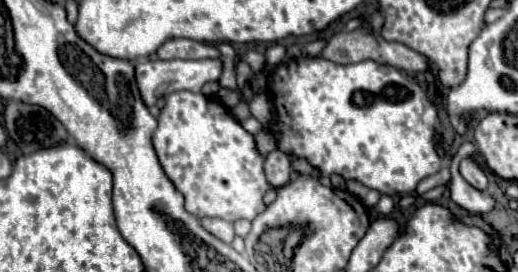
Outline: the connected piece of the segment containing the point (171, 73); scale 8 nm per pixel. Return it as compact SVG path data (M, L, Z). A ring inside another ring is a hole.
M172 59L172 61L144 61L136 63L136 81L142 93L144 103L150 107L156 103L158 97L166 97L172 91L188 89L198 93L204 83L218 81L222 75L224 63L222 59L198 59L198 61L184 61L184 59Z

